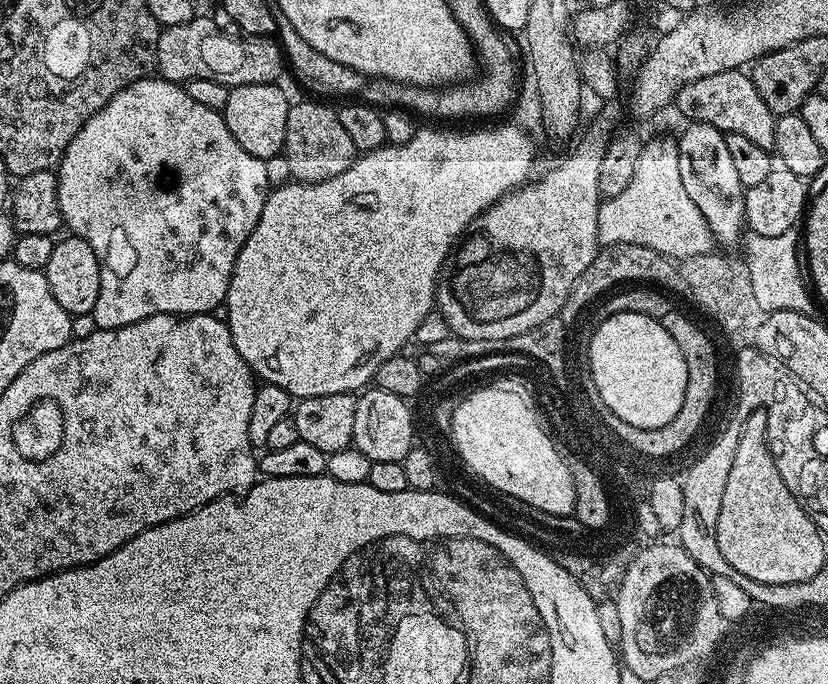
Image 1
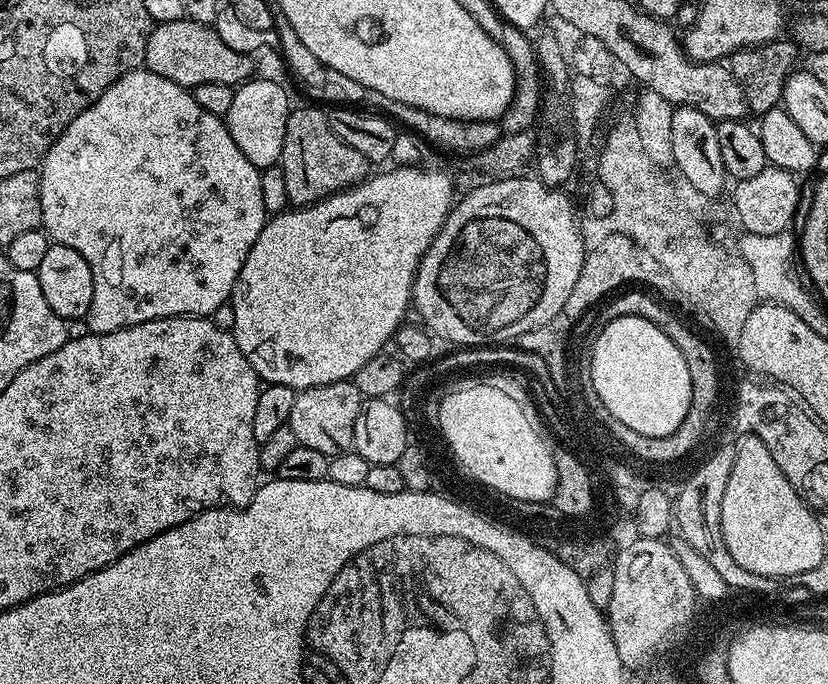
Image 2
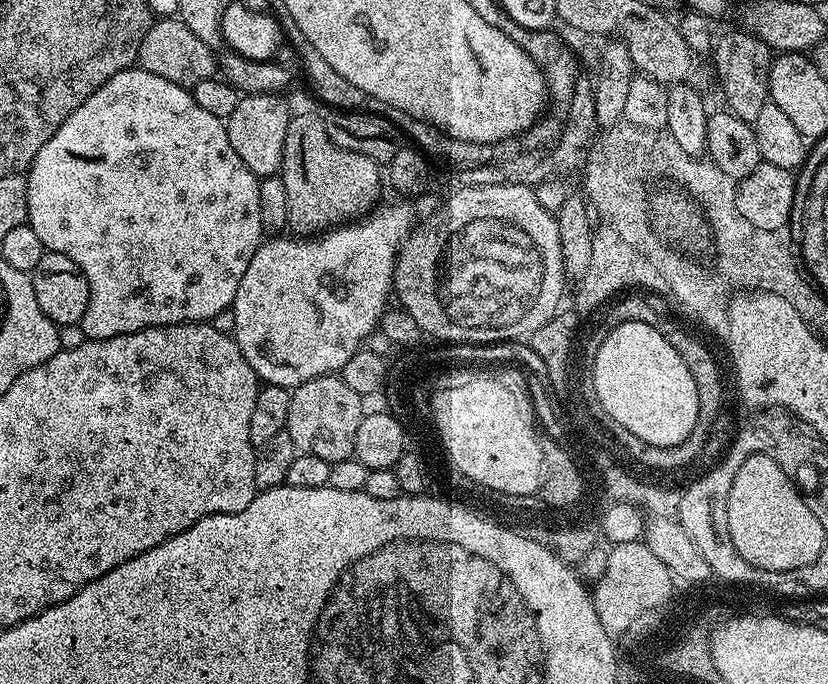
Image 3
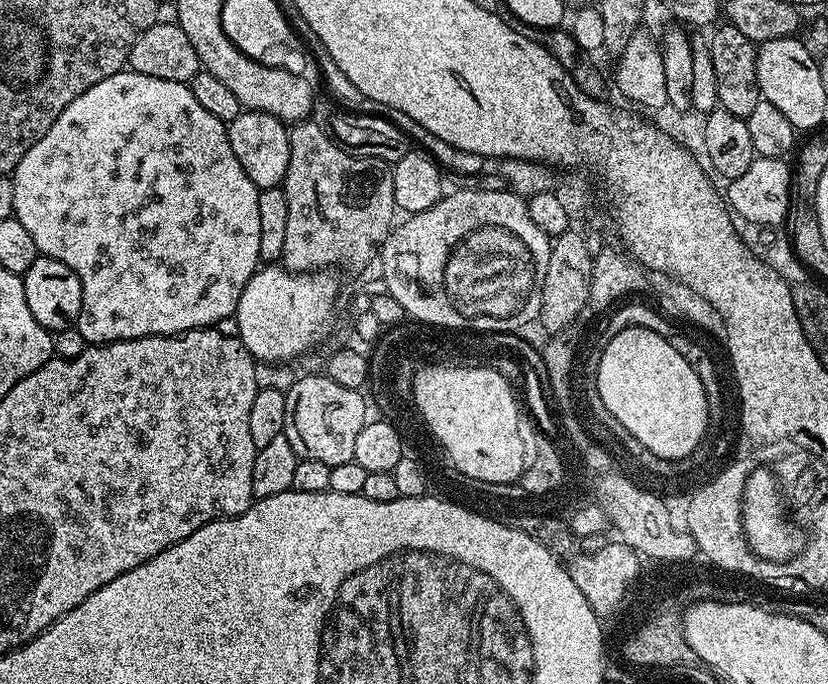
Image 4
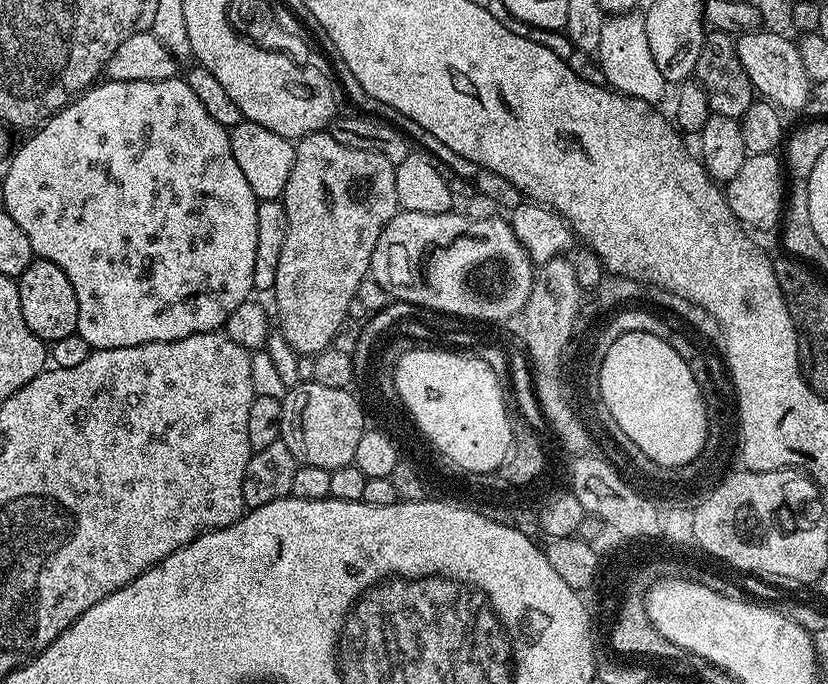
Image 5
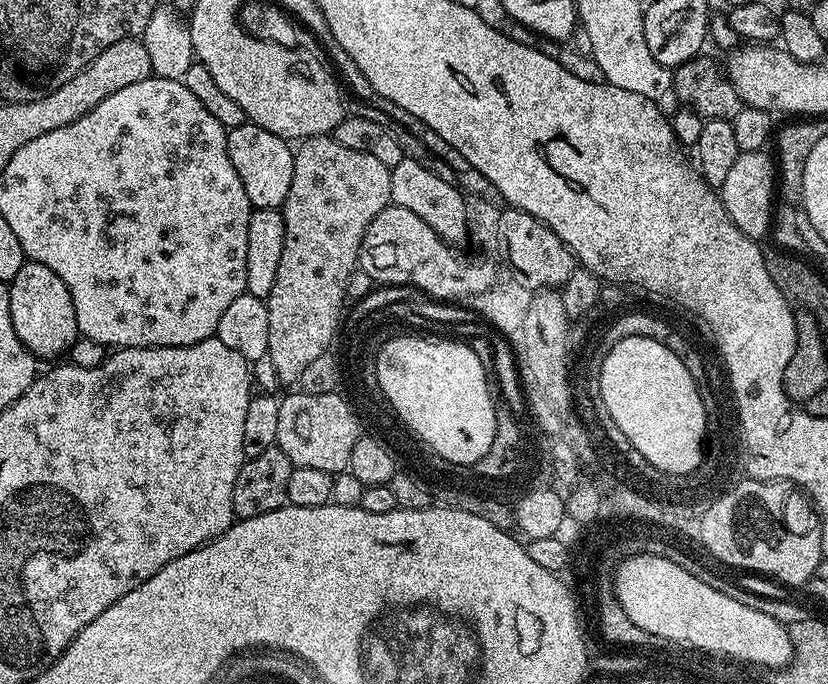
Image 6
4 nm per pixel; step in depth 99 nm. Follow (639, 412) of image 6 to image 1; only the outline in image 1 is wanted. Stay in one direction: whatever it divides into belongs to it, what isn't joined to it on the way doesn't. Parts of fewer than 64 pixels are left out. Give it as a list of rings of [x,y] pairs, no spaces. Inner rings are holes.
[[[616,313],[610,318],[606,318],[601,324],[595,325],[591,329],[592,340],[589,342],[588,361],[590,362],[590,370],[595,385],[599,385],[599,393],[602,401],[606,402],[606,406],[610,408],[623,422],[628,422],[632,426],[642,428],[664,428],[672,421],[674,414],[678,414],[678,409],[682,406],[682,398],[686,394],[686,378],[688,371],[686,370],[686,362],[682,362],[682,350],[678,350],[678,342],[674,342],[674,338],[670,338],[670,334],[666,334],[666,330],[660,324],[660,321],[654,318],[646,317],[643,314],[636,313]]]

